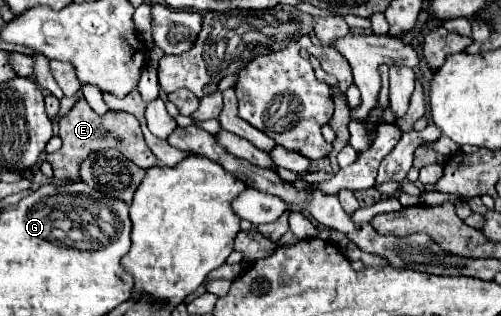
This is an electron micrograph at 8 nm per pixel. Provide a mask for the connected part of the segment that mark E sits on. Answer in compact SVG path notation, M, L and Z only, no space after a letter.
M80 97L76 105L70 109L70 113L60 119L60 139L62 139L60 151L48 155L48 163L54 169L54 177L60 183L78 181L82 161L86 161L92 151L98 151L104 147L116 147L126 159L130 159L142 169L150 169L158 165L158 159L154 159L154 153L146 147L140 123L138 119L134 119L134 115L126 115L122 111L108 111L106 115L98 115L94 109L90 109L84 97Z

